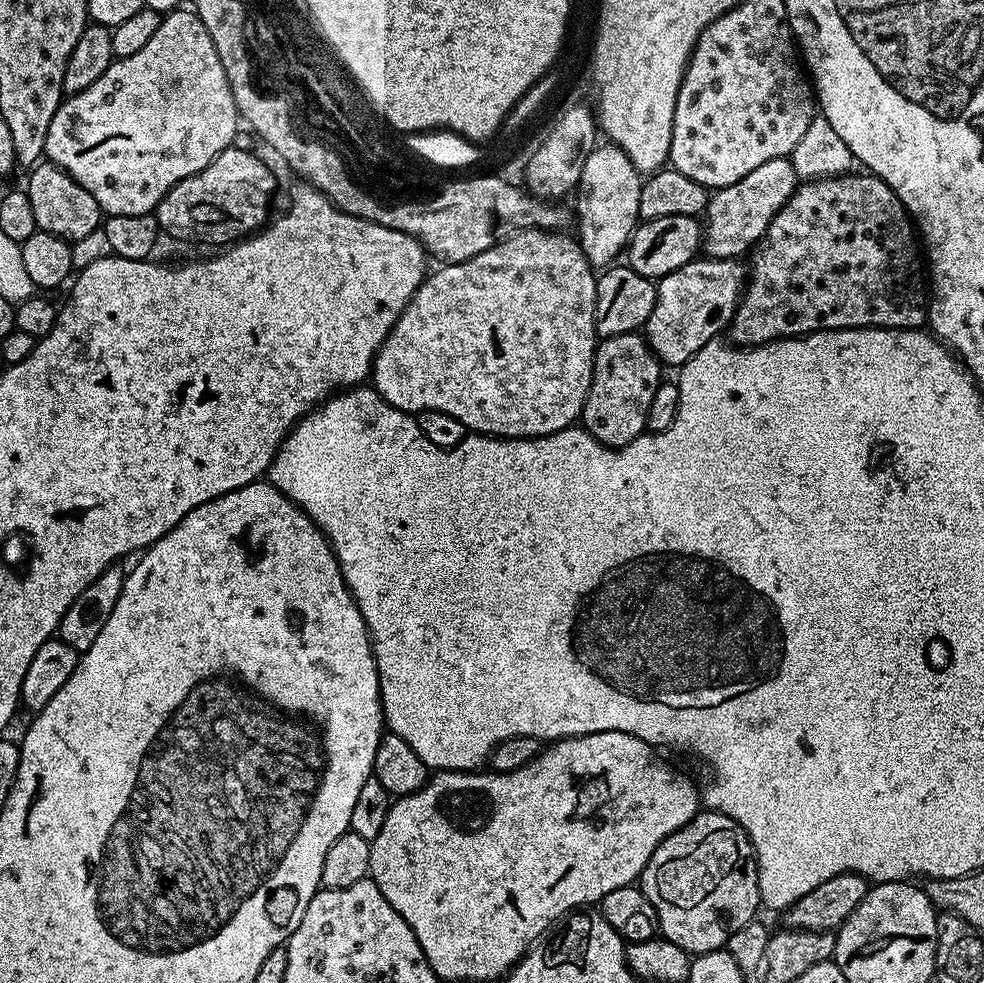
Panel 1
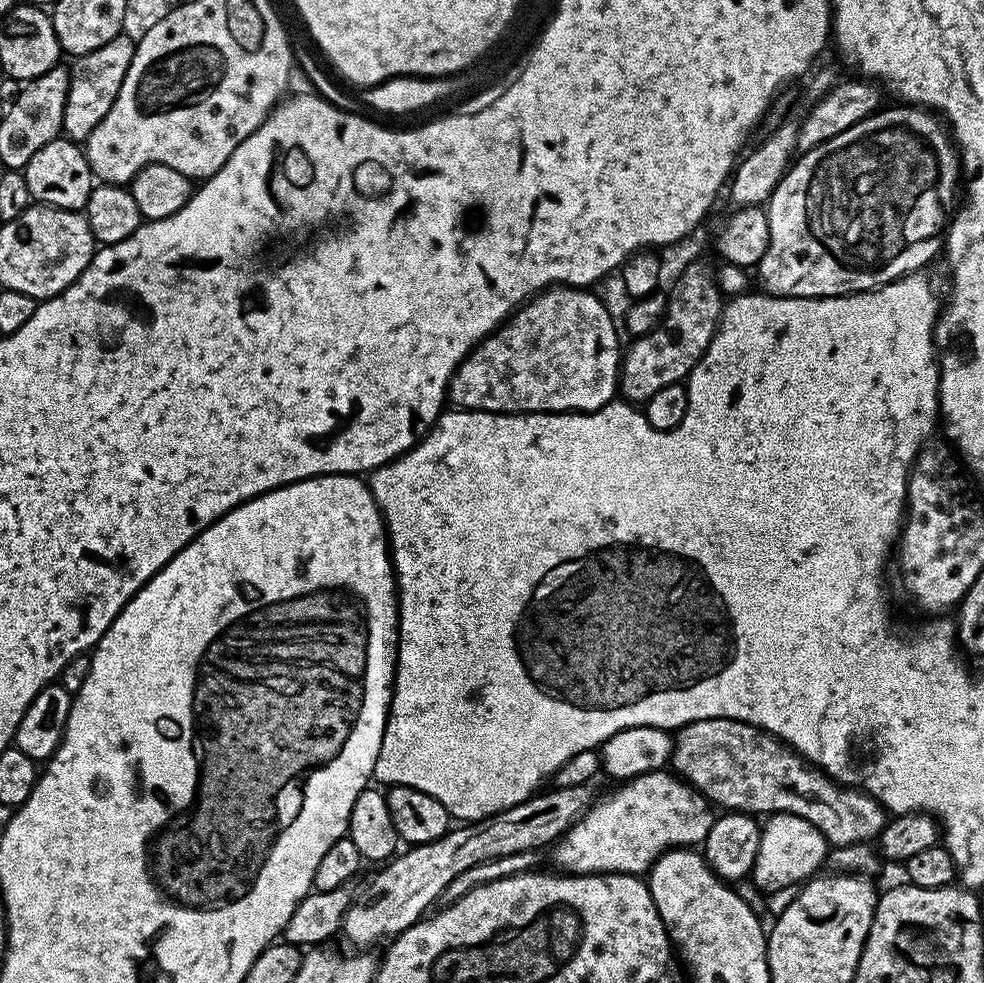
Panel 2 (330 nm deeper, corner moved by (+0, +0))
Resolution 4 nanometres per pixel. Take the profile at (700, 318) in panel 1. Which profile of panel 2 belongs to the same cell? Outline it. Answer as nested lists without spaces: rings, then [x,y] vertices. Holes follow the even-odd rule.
[[[919,106],[896,107],[900,108],[886,109],[887,107],[885,107],[883,110],[877,110],[872,115],[867,116],[865,120],[859,120],[854,126],[842,130],[842,134],[838,134],[834,138],[822,142],[818,147],[803,153],[784,173],[766,205],[768,221],[770,222],[770,242],[766,254],[762,254],[760,263],[754,269],[754,276],[756,275],[760,279],[761,285],[759,284],[759,287],[769,297],[797,296],[798,298],[812,298],[814,300],[820,296],[848,298],[854,292],[870,292],[881,288],[884,284],[890,284],[892,280],[900,279],[901,276],[919,273],[935,256],[938,256],[942,248],[940,241],[942,229],[946,224],[943,192],[950,191],[956,176],[958,180],[961,175],[958,148],[949,129],[931,111]]]

